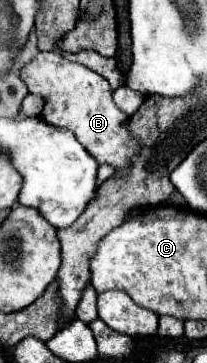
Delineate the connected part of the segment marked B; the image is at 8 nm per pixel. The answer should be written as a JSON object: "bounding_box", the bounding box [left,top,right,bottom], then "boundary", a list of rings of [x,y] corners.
{"bounding_box":[22,53,138,171],"boundary":[[[38,53],[22,71],[22,81],[28,91],[44,99],[42,119],[54,127],[64,127],[74,131],[78,141],[90,151],[90,155],[102,165],[110,163],[116,171],[124,169],[130,157],[136,155],[138,145],[130,137],[126,123],[128,117],[116,107],[112,99],[112,89],[98,73],[72,63],[58,53]]]}

